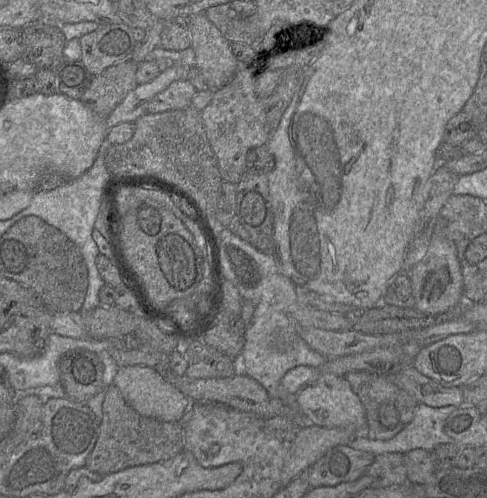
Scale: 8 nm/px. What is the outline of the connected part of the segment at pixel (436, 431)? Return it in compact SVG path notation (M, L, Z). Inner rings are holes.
M417 403L411 422L393 438L386 441L375 442L369 440L367 437L361 436L353 439L348 443L347 446L356 451L362 452L370 459L403 456L406 453L416 449L422 449L430 452L437 446L453 443L452 439L445 433L444 426L448 416L457 408L458 407L455 406L434 408L422 403Z

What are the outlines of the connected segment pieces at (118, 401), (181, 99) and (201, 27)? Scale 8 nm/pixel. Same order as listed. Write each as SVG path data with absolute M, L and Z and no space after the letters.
M114 384L106 387L104 392L103 415L95 446L86 460L87 469L107 475L132 466L168 460L184 450L182 423L141 416L127 404Z
M188 80L172 82L149 102L147 113L184 109L191 105L196 89Z
M204 13L190 15L189 32L193 49L193 65L205 76L209 89L225 86L240 68L231 43Z

